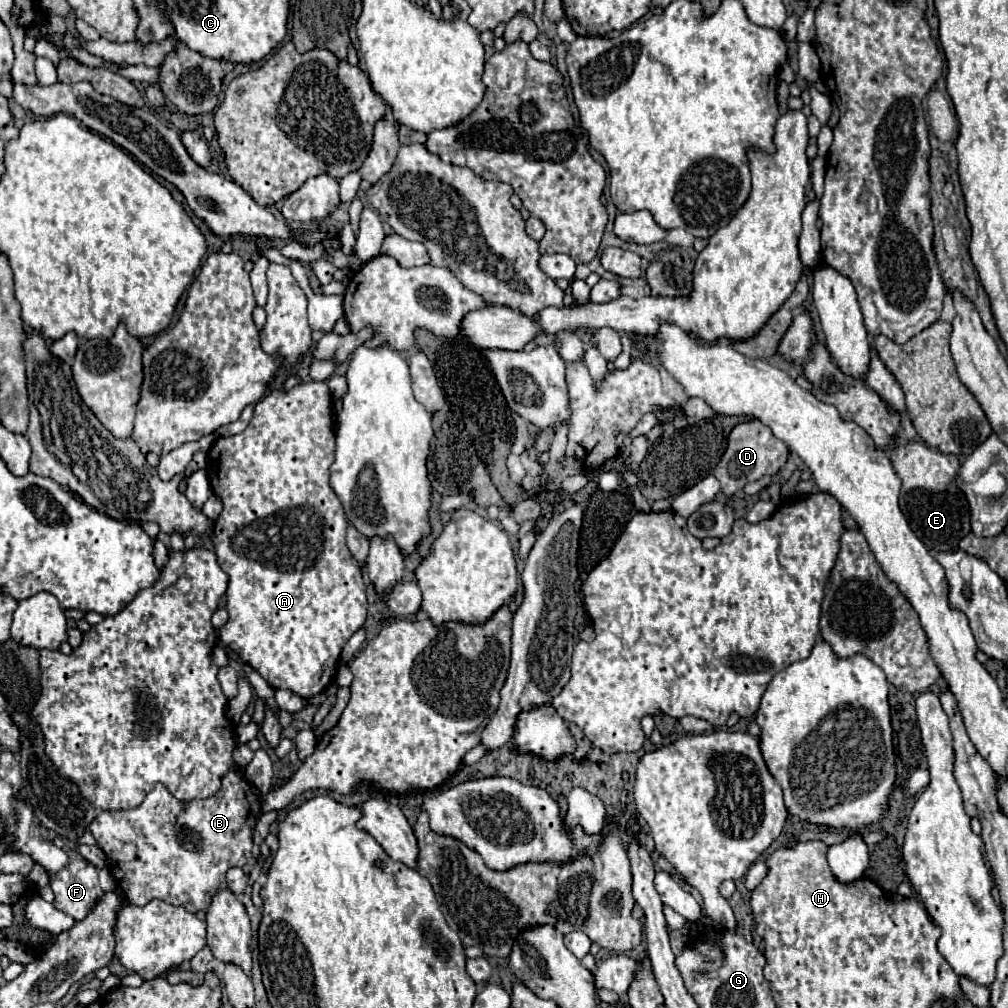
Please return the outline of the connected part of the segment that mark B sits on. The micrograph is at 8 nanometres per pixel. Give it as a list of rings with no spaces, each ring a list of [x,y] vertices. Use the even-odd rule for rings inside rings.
[[[230,768],[230,772],[222,778],[220,790],[210,798],[184,802],[174,798],[162,783],[158,783],[136,808],[100,812],[90,824],[90,832],[96,838],[98,846],[104,850],[108,858],[108,870],[126,894],[128,904],[146,906],[146,902],[160,898],[172,906],[184,906],[188,912],[198,912],[206,910],[212,896],[218,890],[226,888],[226,872],[232,866],[246,866],[258,862],[252,844],[252,828],[258,816],[260,800],[256,798],[248,780],[240,772]]]

